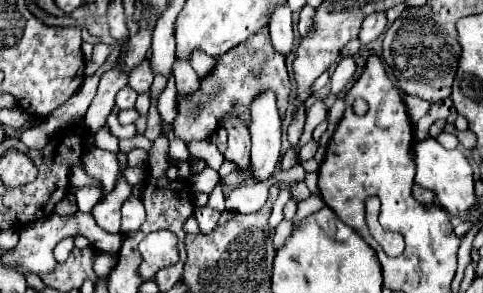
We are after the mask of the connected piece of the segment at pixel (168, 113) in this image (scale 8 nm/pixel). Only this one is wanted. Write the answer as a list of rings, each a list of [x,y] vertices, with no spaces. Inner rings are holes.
[[[171,75],[168,79],[167,101],[160,101],[160,109],[158,109],[162,119],[169,124],[172,124],[177,115],[176,102],[176,86],[174,76]]]

